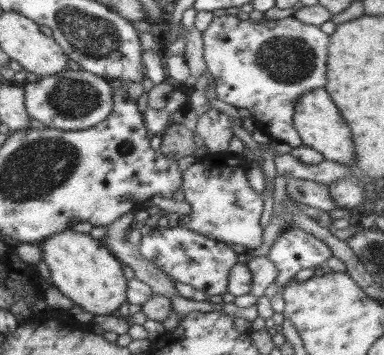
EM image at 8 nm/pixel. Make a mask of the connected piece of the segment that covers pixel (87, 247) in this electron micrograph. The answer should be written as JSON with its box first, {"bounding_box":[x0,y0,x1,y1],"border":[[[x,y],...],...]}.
{"bounding_box":[39,228,127,315],"border":[[[69,228],[52,235],[39,246],[50,270],[52,284],[74,305],[94,315],[110,315],[127,302],[124,265],[103,245],[103,240],[94,240],[90,234],[80,234]]]}

